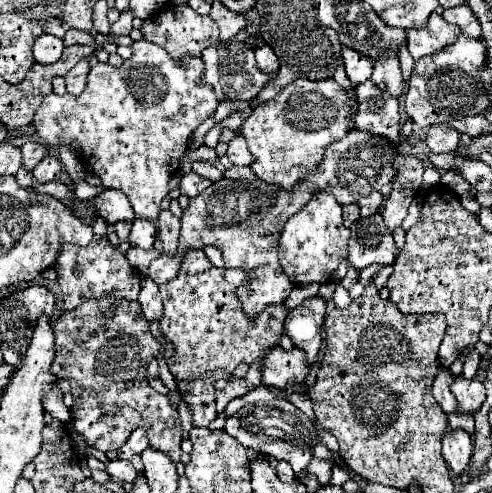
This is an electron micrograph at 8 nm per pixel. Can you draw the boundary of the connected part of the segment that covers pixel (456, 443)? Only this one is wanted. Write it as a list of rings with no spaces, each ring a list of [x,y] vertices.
[[[457,428],[457,430],[451,430],[451,432],[445,432],[443,434],[441,454],[443,454],[445,462],[449,464],[449,468],[455,474],[463,474],[467,470],[471,452],[473,452],[471,436],[465,430]]]

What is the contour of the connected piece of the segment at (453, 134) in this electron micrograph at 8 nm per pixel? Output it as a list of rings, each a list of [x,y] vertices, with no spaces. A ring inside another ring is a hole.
[[[435,124],[429,128],[425,142],[433,154],[453,152],[459,144],[459,132],[449,128],[447,124]]]

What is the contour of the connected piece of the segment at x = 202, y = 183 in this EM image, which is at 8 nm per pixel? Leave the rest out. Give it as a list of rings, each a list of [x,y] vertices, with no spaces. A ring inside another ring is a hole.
[[[189,172],[189,174],[185,174],[185,176],[181,178],[179,190],[181,190],[181,194],[185,194],[185,196],[189,196],[189,198],[195,198],[197,194],[201,194],[201,192],[211,184],[211,180],[203,178],[199,176],[199,174],[195,174],[195,172]]]

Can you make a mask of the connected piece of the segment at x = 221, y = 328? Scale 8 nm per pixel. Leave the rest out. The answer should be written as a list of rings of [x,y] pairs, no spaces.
[[[203,250],[187,252],[179,274],[161,286],[163,316],[159,320],[161,334],[175,346],[175,354],[167,360],[175,376],[181,398],[193,410],[193,424],[207,428],[215,420],[215,388],[213,382],[229,378],[239,364],[251,366],[269,348],[279,346],[283,322],[289,314],[285,304],[269,304],[257,318],[247,318],[237,288],[249,284],[249,276],[241,268],[215,268]]]

